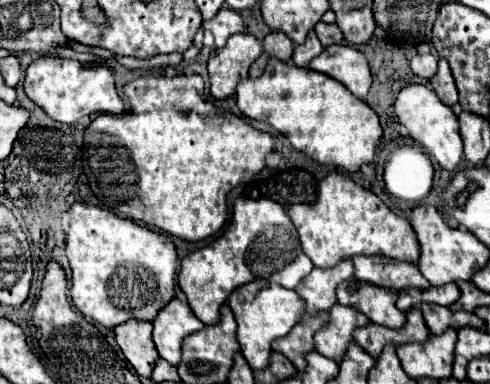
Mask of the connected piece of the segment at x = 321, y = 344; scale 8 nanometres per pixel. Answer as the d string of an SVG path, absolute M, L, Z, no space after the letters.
M334 304L330 308L330 322L324 328L320 328L320 332L316 332L314 336L316 352L340 362L348 344L352 342L352 332L368 322L370 320L362 312Z

